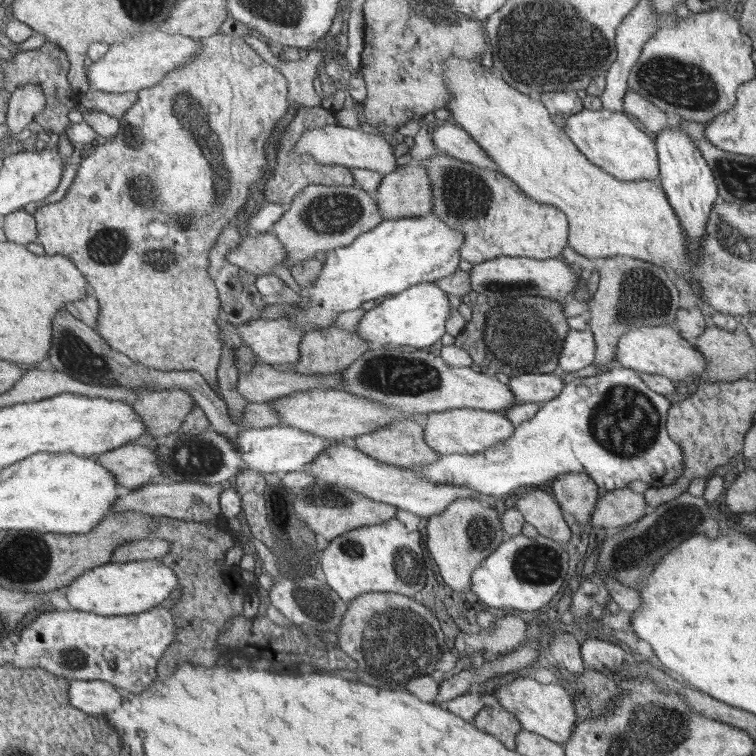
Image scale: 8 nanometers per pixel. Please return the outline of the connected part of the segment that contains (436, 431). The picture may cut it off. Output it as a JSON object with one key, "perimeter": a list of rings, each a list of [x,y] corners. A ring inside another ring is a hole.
{"perimeter":[[[451,409],[450,411],[428,413],[425,428],[425,441],[440,454],[478,454],[491,446],[504,442],[516,432],[510,419],[493,411],[475,409]]]}

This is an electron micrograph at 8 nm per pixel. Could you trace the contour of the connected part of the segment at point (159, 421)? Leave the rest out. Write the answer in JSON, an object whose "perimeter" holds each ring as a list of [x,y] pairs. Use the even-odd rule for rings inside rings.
{"perimeter":[[[176,388],[144,391],[131,405],[145,422],[148,435],[157,440],[180,429],[184,418],[194,409],[194,394],[194,391]]]}

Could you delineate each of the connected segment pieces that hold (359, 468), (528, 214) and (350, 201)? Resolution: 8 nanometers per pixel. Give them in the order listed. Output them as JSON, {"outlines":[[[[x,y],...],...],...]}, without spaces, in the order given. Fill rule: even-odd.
{"outlines":[[[[336,441],[327,450],[323,450],[308,467],[306,473],[314,477],[318,484],[331,483],[346,486],[347,489],[355,490],[356,493],[363,494],[372,500],[394,505],[400,510],[413,512],[428,518],[435,514],[440,514],[446,507],[458,498],[474,498],[488,505],[499,508],[503,504],[511,504],[515,493],[492,497],[483,495],[480,491],[472,490],[467,486],[458,486],[450,483],[433,483],[424,478],[418,478],[413,469],[404,470],[402,467],[392,466],[364,454],[361,450],[350,446],[343,446]]],[[[440,152],[435,153],[430,159],[419,162],[427,168],[431,180],[432,213],[466,235],[465,244],[461,245],[461,260],[467,260],[476,265],[502,256],[538,260],[562,256],[562,250],[569,244],[569,218],[558,207],[536,202],[522,191],[513,179],[498,170],[488,170]]],[[[310,185],[296,193],[293,201],[286,205],[286,211],[270,232],[279,238],[289,254],[285,262],[271,268],[270,273],[286,281],[298,294],[301,287],[294,283],[290,267],[309,258],[322,258],[329,250],[348,246],[384,220],[377,199],[356,185]]]]}

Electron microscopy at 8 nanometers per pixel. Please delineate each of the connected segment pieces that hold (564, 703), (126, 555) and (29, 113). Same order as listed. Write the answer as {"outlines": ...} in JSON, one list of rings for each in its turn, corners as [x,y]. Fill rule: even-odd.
{"outlines":[[[[534,676],[518,677],[505,685],[498,685],[493,694],[498,694],[502,707],[520,721],[523,730],[542,735],[552,742],[564,744],[577,728],[579,718],[573,696],[559,682],[543,684],[536,681]]],[[[139,538],[119,545],[111,557],[112,563],[125,563],[146,559],[160,559],[171,551],[168,539]]],[[[29,82],[16,88],[9,98],[7,122],[10,136],[21,134],[22,128],[32,122],[47,106],[43,88],[38,83]]]]}

